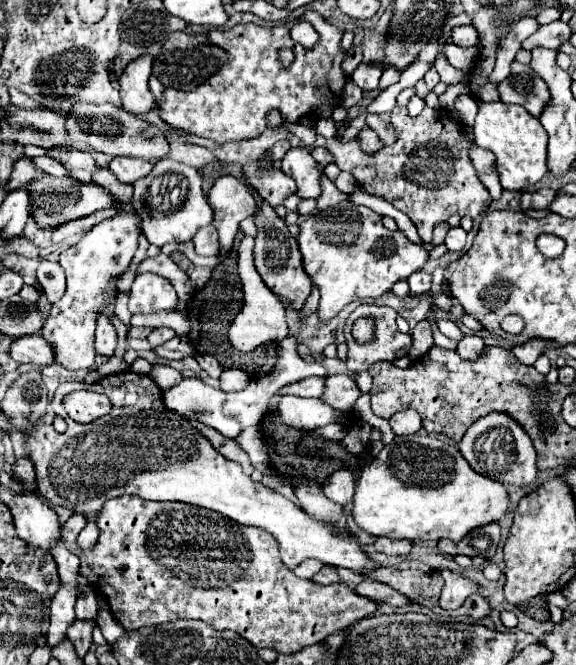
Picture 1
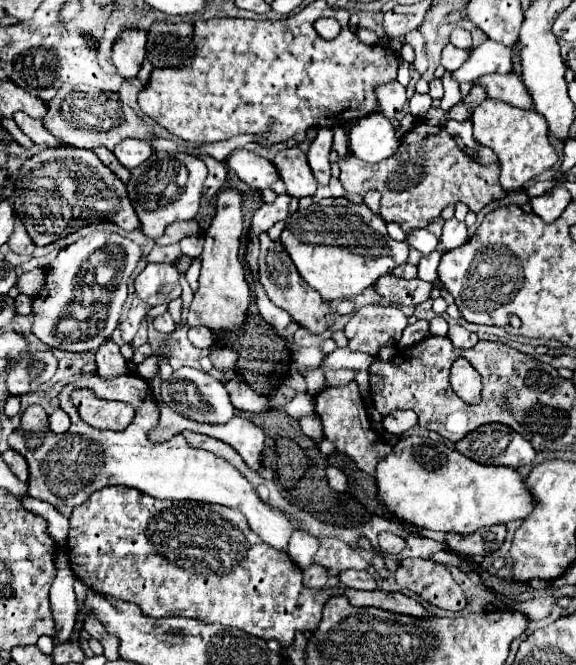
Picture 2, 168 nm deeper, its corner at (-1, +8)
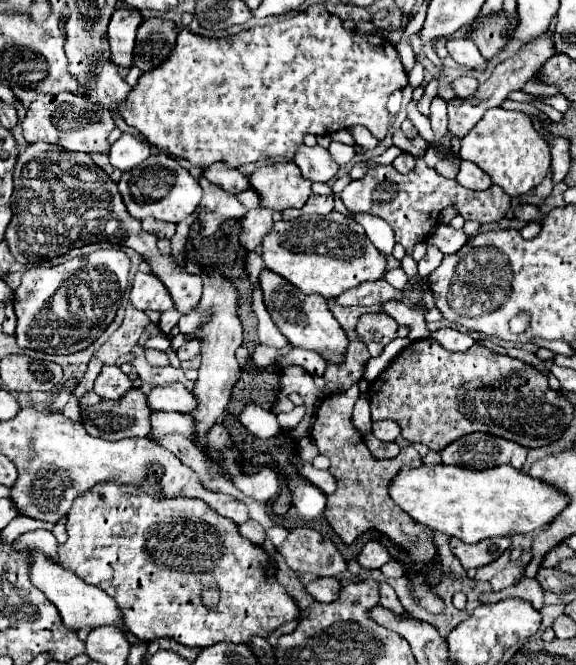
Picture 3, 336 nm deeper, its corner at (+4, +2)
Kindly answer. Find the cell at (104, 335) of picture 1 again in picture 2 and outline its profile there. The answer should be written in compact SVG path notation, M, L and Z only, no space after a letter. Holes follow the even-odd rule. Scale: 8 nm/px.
M113 341L103 343L103 347L95 355L95 363L97 363L97 375L101 375L101 379L113 379L117 375L135 373L135 369L127 365L119 347Z

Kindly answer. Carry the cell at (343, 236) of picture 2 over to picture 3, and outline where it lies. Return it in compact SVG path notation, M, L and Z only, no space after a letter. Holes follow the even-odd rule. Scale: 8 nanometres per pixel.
M336 211L278 221L272 233L264 237L262 247L264 267L288 279L302 293L320 295L324 299L336 299L340 293L364 281L382 279L386 273L386 255L374 247L356 221Z

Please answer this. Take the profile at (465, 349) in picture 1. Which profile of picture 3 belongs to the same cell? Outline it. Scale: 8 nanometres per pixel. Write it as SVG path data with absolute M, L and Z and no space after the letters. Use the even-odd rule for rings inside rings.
M444 327L444 329L432 331L430 337L436 339L436 341L438 341L442 347L446 347L448 351L466 351L466 349L470 349L470 347L476 343L470 335L460 333L460 331L456 331L456 329L452 329L452 327Z

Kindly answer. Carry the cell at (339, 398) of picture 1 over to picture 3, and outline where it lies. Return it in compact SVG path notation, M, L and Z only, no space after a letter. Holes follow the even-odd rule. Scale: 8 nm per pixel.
M352 385L352 387L350 387L348 391L344 391L344 393L332 393L332 395L324 397L322 403L320 403L320 407L318 407L318 411L316 411L314 427L312 427L312 431L310 431L310 435L312 435L314 443L318 445L320 453L330 459L330 469L328 469L328 471L330 471L330 473L336 477L336 481L338 481L338 489L336 489L332 495L328 495L328 503L326 503L324 515L326 515L330 527L342 537L344 543L352 543L360 533L364 533L364 531L368 531L368 529L378 529L380 533L388 535L394 543L402 545L402 547L410 553L412 569L420 569L422 565L430 563L430 561L438 555L438 553L436 553L436 545L434 545L434 541L432 541L432 531L430 531L430 529L424 529L422 525L416 525L416 523L388 497L388 481L400 471L400 467L404 467L404 465L420 465L422 459L420 459L418 451L416 451L412 445L410 445L410 447L402 447L400 453L398 453L396 457L392 457L392 459L376 459L376 457L368 451L368 447L366 447L360 431L352 425L352 409L354 409L354 403L356 403L358 395L360 395L358 385Z

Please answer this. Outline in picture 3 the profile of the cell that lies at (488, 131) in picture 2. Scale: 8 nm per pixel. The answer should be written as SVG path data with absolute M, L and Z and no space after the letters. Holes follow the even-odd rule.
M502 107L488 109L484 119L480 119L472 131L462 139L460 157L474 161L482 167L492 183L500 185L510 197L518 197L542 183L550 169L550 147L534 131L528 115L520 111L506 111Z

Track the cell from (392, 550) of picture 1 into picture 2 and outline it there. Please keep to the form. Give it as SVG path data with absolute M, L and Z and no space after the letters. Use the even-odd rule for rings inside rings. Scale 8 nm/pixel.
M379 533L379 551L387 555L395 555L405 547L405 541L393 533Z

